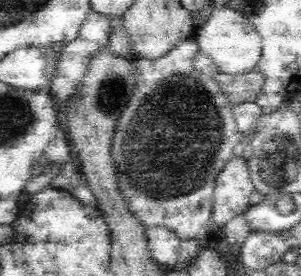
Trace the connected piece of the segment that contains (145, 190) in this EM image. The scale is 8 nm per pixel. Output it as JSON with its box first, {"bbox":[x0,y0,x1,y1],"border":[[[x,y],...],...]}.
{"bbox":[111,36,247,245],"border":[[[193,36],[163,57],[133,61],[135,89],[121,119],[117,121],[111,156],[117,166],[121,190],[142,225],[148,229],[159,226],[169,228],[181,241],[193,239],[205,245],[212,233],[212,197],[216,180],[231,157],[239,152],[247,136],[237,129],[232,105],[214,78],[195,71],[192,61],[198,51],[198,43]]]}

